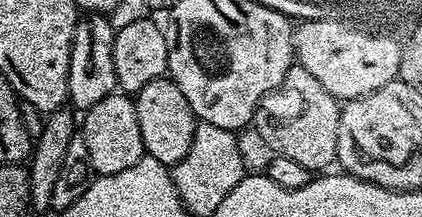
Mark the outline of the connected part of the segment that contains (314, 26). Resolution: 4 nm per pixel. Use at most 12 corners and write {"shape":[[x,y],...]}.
{"shape":[[305,19],[292,54],[337,101],[401,74],[401,46]]}

